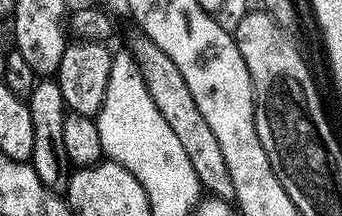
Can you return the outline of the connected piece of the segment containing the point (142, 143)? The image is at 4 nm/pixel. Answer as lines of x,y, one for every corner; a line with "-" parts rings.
117,52
112,58
106,99
94,118
101,135
103,156
116,165
126,167
126,171
142,183
142,191
150,191
150,195
202,193
200,180
198,175
194,175
194,167
190,167
190,158
182,143
178,143
178,138
174,131
170,131
166,119
162,119
158,107
154,107
150,91
146,91
146,83
140,78
131,52
123,52

